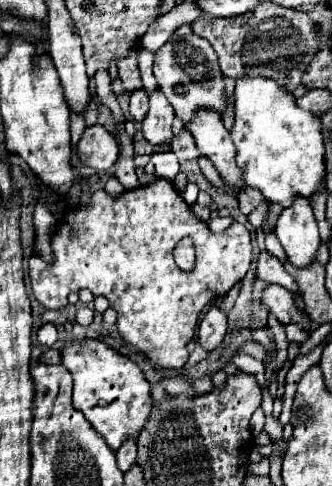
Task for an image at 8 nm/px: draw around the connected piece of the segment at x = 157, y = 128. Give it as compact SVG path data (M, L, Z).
M161 90L151 92L149 94L149 112L147 112L145 120L141 122L145 140L155 146L171 144L173 142L173 132L171 132L173 118L175 118L175 112L171 110L171 104L163 96L163 92Z

